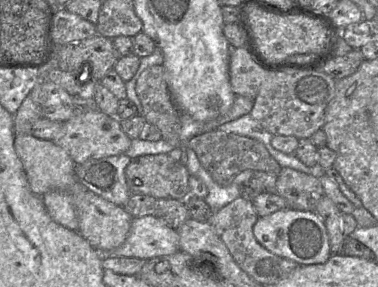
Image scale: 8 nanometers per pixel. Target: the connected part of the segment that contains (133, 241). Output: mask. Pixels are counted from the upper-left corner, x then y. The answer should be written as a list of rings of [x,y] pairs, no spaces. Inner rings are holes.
[[[157,215],[133,218],[129,233],[119,247],[100,252],[104,257],[135,257],[144,260],[177,253],[179,237],[176,229]]]

